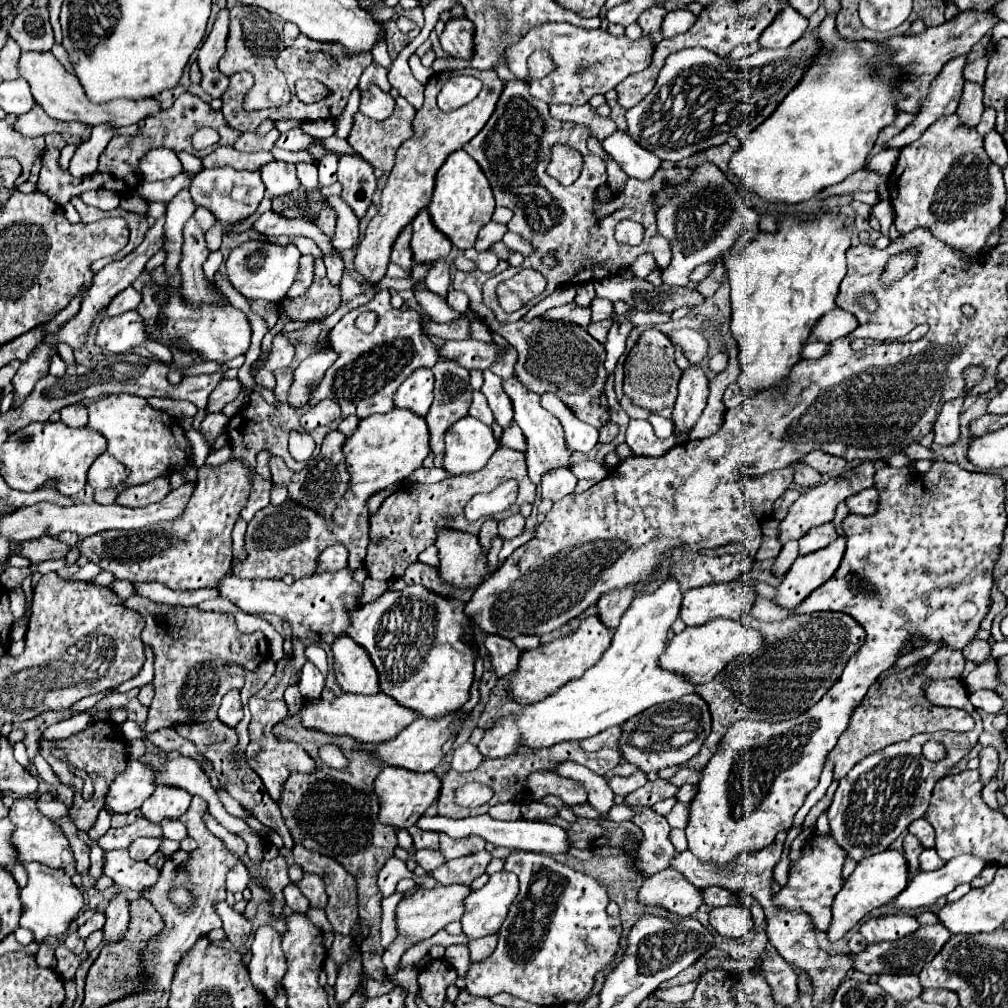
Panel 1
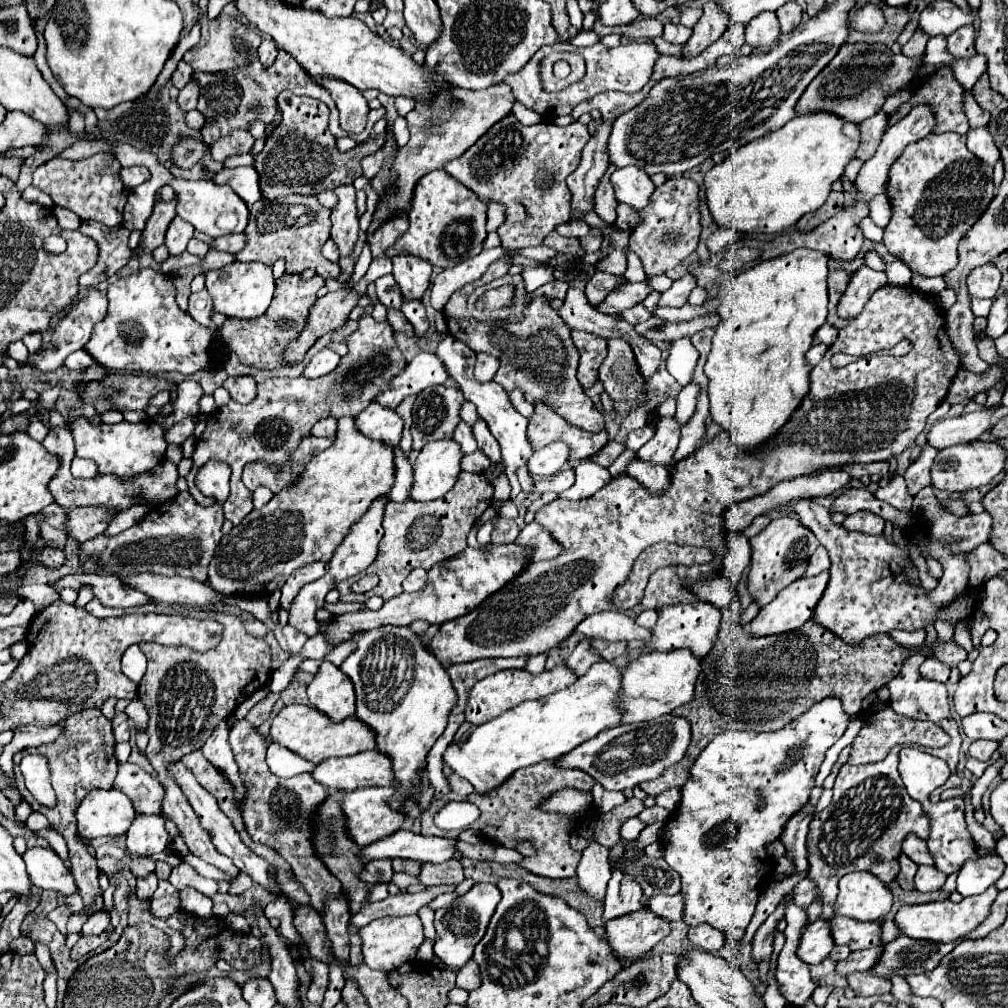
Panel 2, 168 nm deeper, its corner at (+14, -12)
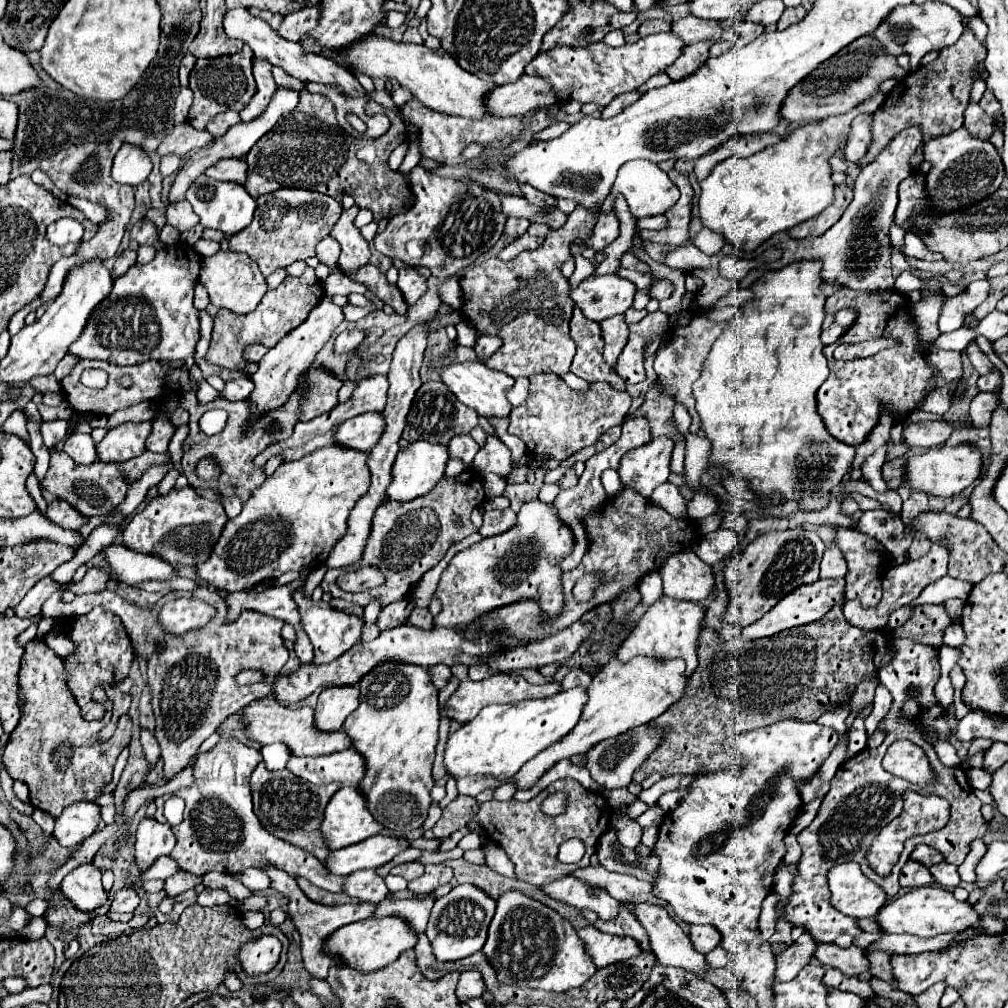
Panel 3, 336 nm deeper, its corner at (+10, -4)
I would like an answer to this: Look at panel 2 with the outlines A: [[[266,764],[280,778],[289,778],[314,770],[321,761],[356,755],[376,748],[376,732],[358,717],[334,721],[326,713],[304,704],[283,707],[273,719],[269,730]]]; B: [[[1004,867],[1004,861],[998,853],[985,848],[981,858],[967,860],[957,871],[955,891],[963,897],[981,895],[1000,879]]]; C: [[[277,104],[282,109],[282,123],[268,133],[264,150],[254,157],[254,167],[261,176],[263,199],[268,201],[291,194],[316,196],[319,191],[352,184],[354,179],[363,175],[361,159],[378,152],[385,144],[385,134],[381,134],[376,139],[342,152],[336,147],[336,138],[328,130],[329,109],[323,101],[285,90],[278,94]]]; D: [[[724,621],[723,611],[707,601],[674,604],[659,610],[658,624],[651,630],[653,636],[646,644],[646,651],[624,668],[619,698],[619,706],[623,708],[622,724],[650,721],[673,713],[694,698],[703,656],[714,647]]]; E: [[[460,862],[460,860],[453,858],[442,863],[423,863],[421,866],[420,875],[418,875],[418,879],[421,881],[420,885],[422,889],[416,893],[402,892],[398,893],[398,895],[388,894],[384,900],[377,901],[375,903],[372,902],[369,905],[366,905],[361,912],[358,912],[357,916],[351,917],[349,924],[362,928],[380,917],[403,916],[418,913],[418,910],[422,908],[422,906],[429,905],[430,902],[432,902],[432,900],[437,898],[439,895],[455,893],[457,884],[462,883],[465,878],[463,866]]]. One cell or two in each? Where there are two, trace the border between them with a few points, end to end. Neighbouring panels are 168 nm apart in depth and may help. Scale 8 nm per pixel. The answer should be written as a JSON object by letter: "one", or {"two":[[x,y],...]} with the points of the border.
{"A":{"two":[[269,740],[276,740],[297,754],[318,764]]},"B":"one","C":"one","D":{"two":[[646,651],[688,647],[693,652],[702,656]]},"E":{"two":[[456,884],[448,883],[422,887]]}}

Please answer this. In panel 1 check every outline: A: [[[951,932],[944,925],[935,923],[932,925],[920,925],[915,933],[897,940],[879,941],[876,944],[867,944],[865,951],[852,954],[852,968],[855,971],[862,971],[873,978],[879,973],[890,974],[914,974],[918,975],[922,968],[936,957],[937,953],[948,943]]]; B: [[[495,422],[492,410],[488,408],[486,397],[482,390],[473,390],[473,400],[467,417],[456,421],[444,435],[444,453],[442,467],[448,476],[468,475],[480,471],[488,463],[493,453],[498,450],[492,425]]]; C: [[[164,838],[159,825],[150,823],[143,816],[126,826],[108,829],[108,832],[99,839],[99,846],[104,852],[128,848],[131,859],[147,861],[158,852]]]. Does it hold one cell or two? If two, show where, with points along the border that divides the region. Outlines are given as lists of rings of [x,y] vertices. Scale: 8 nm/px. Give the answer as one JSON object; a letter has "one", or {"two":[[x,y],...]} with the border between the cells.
{"A":"one","B":{"two":[[468,415],[474,416],[490,428]]},"C":{"two":[[161,839],[153,836],[140,836],[128,847]]}}

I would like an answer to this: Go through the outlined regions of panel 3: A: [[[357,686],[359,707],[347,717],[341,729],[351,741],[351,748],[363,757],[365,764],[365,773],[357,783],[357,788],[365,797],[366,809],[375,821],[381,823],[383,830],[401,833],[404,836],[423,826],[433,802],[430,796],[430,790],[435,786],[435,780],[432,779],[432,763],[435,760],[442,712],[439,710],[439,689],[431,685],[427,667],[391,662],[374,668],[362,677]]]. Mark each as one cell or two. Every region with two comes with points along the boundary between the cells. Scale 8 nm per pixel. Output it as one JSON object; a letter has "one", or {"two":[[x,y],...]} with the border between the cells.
{"A":"one"}

